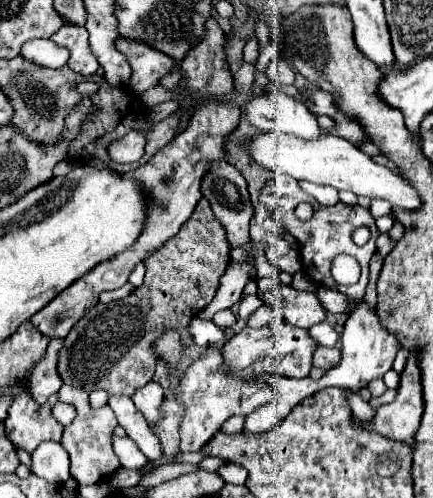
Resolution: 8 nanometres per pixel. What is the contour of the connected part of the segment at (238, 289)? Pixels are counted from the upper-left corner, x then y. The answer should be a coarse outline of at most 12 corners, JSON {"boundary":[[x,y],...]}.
{"boundary":[[230,263],[216,297],[198,317],[230,309],[242,299],[242,289],[256,275],[252,265]]}

